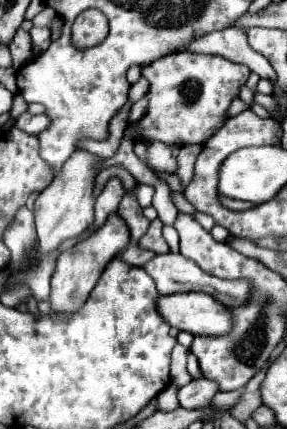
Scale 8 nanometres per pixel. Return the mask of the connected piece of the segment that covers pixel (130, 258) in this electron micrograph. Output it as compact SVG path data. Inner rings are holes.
M127 245L123 255L121 255L121 261L125 261L127 265L133 265L133 267L143 267L153 257L155 257L153 251L143 251L137 245Z

